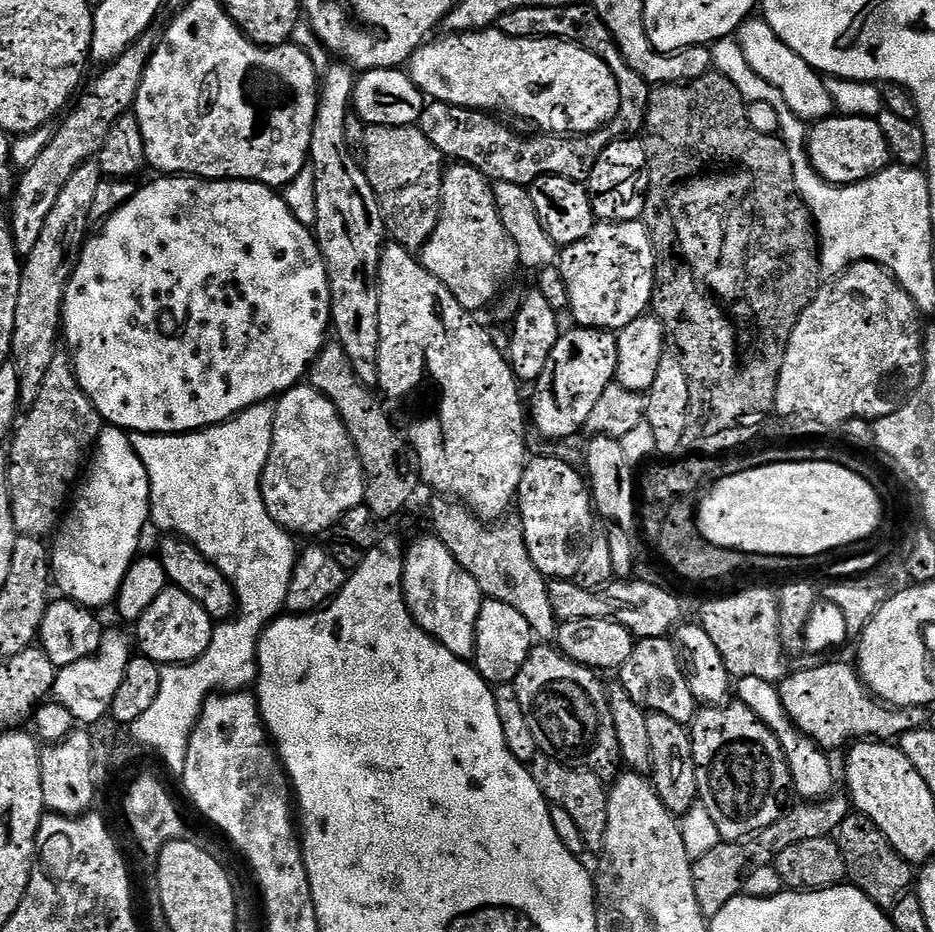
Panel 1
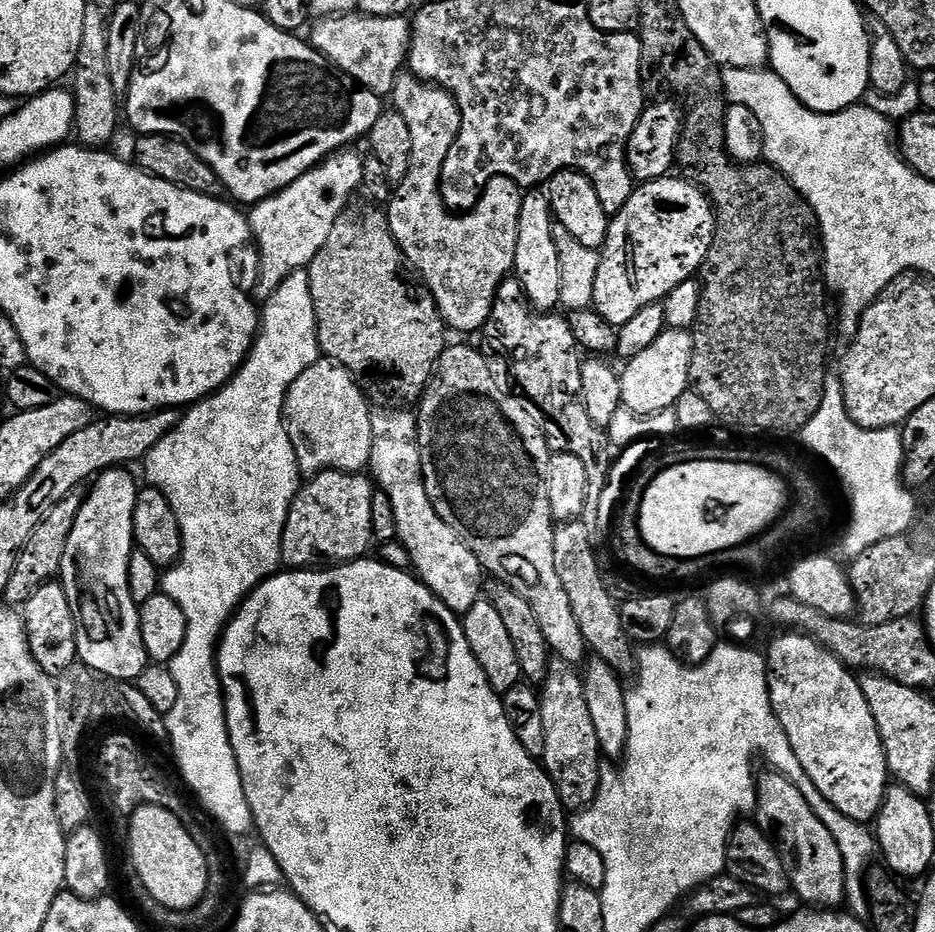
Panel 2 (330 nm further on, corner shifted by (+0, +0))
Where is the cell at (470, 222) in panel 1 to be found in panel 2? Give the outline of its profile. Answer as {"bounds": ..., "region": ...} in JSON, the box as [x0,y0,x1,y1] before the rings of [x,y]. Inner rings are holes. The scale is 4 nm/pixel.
{"bounds":[386,74,522,334],"region":[[[402,74],[392,88],[390,103],[395,112],[406,118],[406,126],[410,126],[412,147],[410,170],[403,182],[395,185],[386,205],[388,225],[394,234],[394,242],[398,242],[400,253],[410,265],[411,271],[416,271],[424,279],[421,281],[435,299],[445,325],[451,331],[454,329],[464,334],[479,333],[489,320],[502,281],[509,279],[516,267],[522,189],[512,180],[497,178],[487,184],[472,211],[463,214],[449,212],[444,206],[443,196],[440,195],[440,175],[442,162],[446,162],[446,154],[450,154],[450,146],[454,146],[460,133],[460,107],[456,104],[455,95],[435,83],[419,80],[411,74]]]}

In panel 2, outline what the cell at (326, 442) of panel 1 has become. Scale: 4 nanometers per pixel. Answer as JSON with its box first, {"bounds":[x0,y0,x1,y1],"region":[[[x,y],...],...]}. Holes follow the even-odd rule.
{"bounds":[284,358,372,478],"region":[[[321,358],[310,370],[300,375],[298,382],[290,386],[288,397],[284,400],[284,429],[288,432],[294,446],[296,461],[301,473],[311,478],[319,472],[355,472],[363,473],[369,467],[372,458],[372,413],[368,408],[369,397],[365,389],[340,364],[333,364],[327,358]]]}

